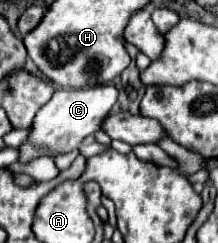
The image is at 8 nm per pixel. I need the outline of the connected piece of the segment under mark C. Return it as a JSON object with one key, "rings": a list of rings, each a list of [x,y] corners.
{"rings":[[[107,83],[87,89],[57,89],[51,101],[37,113],[29,141],[19,147],[21,151],[19,161],[25,163],[37,159],[47,151],[67,153],[71,149],[77,149],[87,135],[93,135],[101,127],[103,119],[109,115],[115,101],[117,101],[117,89]]]}

